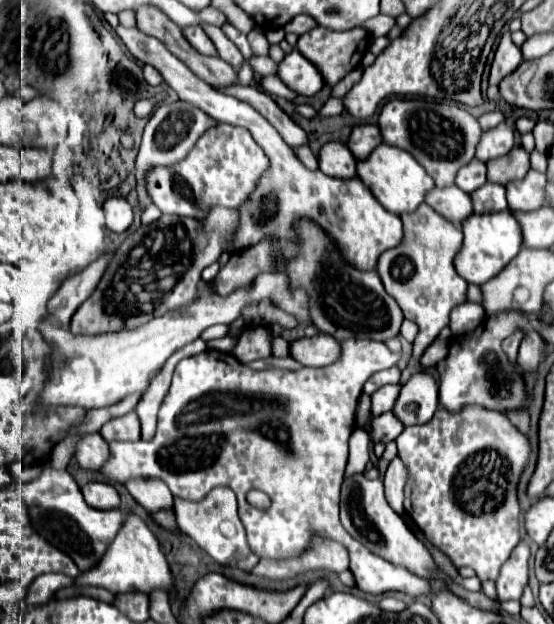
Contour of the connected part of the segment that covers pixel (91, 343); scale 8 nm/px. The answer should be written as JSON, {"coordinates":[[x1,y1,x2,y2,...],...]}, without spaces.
{"coordinates":[[276,270,276,272,264,272,258,274,250,286,238,288,232,294,224,296,208,296,208,298,196,298,192,304,186,304,178,310,170,310,160,318,154,318,148,324,136,326,132,330,120,330,120,332,104,332,104,334,72,334,70,330,58,328,52,322,44,322,40,326,46,340,52,344,52,368,46,382,46,388,42,392,42,402,48,406,58,404,78,404,84,408,104,408,120,402,124,396,134,392,144,392,150,382,150,374,154,374,168,356,186,346,188,342,196,340,208,326,214,324,232,324,236,318,240,318,242,310,260,300,272,300,276,306,280,306,284,312,292,314,298,324,310,322,308,312,308,294,304,288,294,288,288,274]]}

